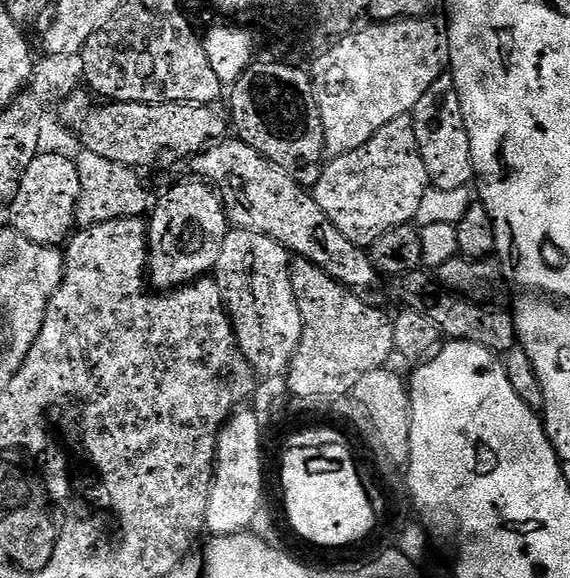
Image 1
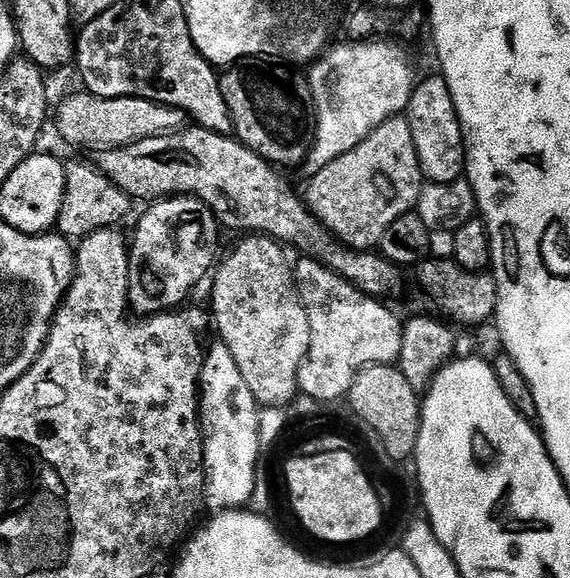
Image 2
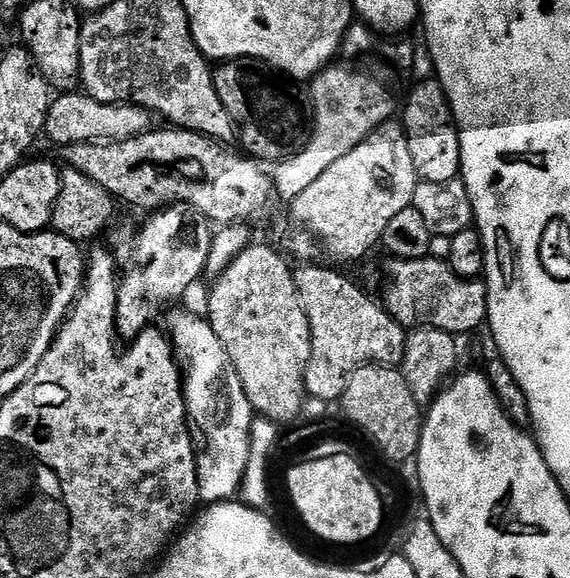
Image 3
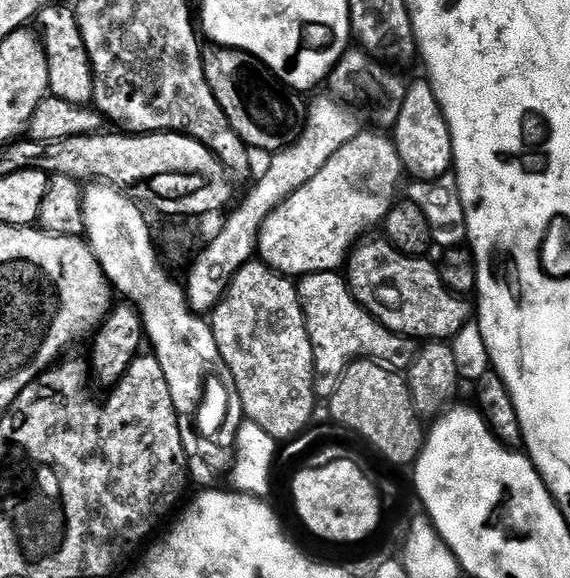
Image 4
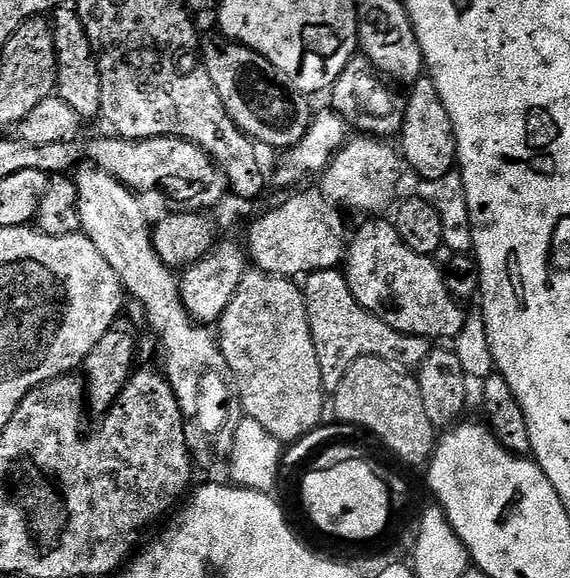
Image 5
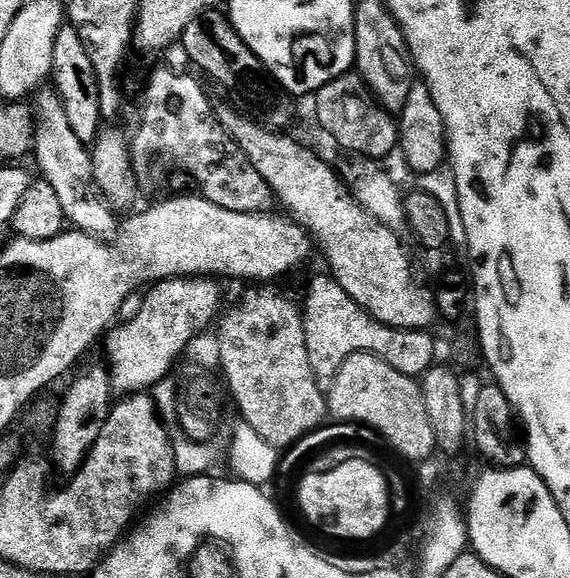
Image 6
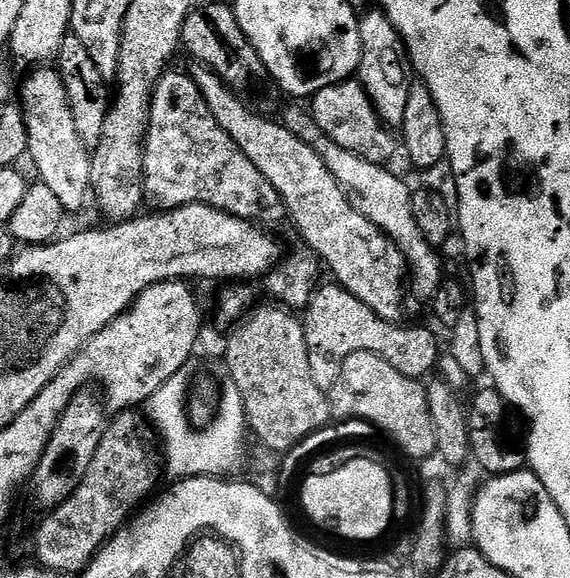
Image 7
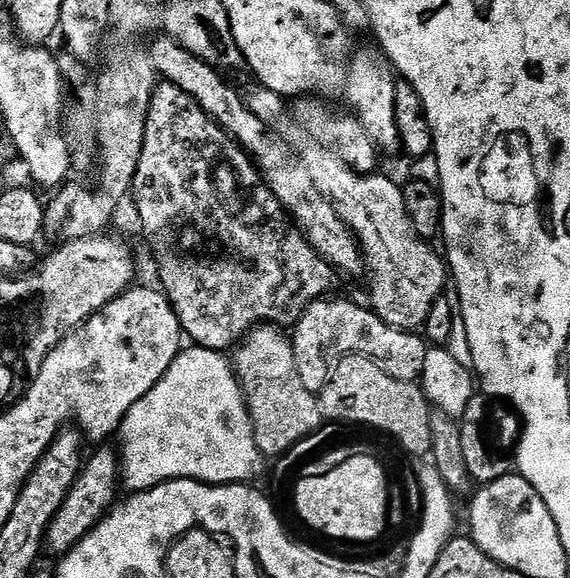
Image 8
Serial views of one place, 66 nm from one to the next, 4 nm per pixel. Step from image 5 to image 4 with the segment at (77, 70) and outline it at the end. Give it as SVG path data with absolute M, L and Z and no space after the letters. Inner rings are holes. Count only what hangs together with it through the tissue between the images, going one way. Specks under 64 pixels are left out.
M54 2L46 6L37 14L35 27L46 50L48 69L50 70L49 93L58 99L77 105L91 105L94 94L94 74L90 53L86 50L86 42L82 38L79 20L76 17L75 7Z

